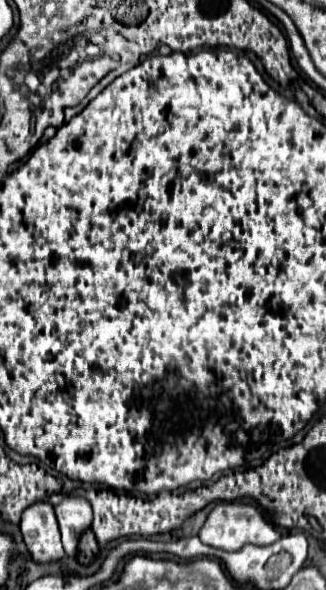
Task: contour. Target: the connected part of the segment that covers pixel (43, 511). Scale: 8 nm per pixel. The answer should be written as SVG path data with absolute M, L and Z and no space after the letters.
M48 503L30 505L22 513L20 531L26 549L36 563L52 563L64 559L58 521L52 505Z

